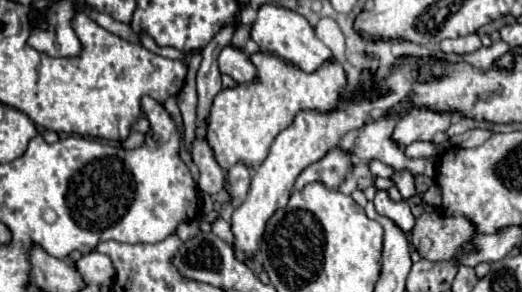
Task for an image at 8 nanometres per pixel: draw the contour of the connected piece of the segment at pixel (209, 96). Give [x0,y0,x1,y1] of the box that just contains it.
[196,26,236,140]

